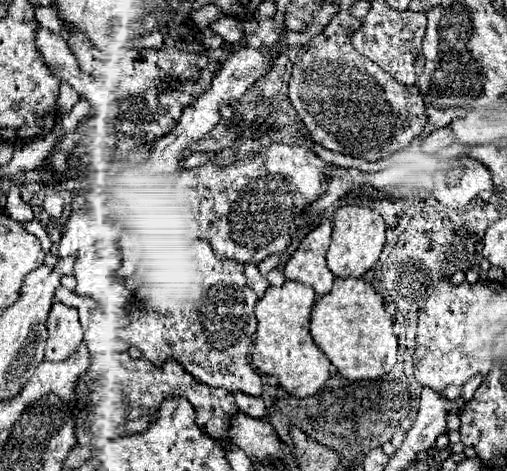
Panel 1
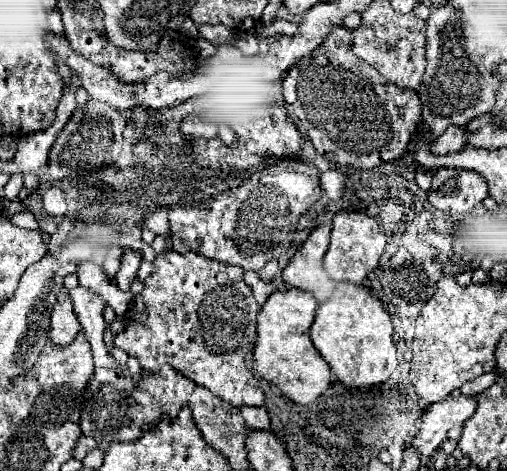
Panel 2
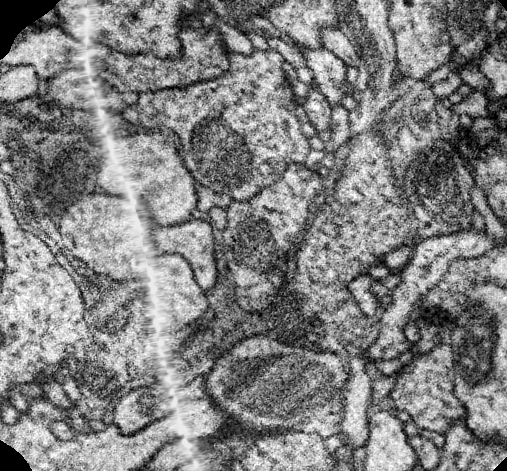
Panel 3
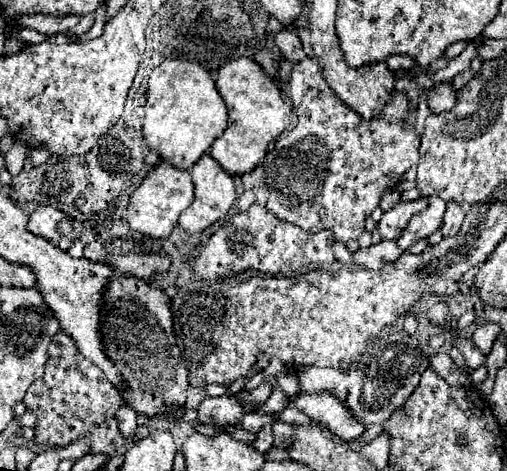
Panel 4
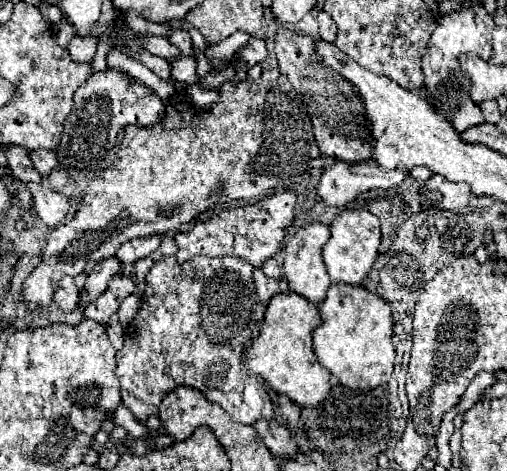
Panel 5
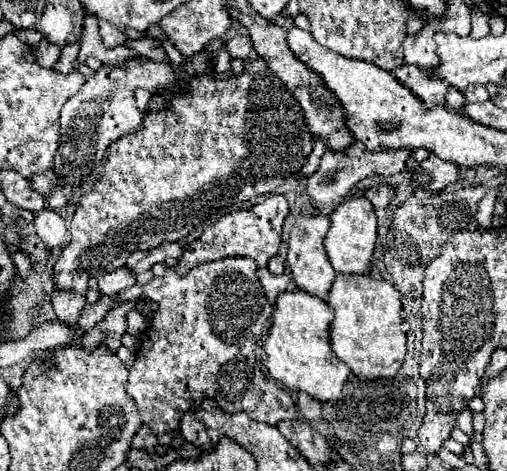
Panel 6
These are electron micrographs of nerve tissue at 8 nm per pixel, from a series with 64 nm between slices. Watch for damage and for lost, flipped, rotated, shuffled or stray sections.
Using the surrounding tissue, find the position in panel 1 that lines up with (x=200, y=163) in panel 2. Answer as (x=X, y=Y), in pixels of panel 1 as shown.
(x=200, y=157)

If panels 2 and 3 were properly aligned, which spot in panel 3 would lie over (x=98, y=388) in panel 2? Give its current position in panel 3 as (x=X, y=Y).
(x=262, y=13)

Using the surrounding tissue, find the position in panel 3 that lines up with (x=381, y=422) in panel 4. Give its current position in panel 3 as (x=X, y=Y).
(x=479, y=221)

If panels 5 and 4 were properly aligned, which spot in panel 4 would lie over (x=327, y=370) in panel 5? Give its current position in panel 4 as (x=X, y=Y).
(x=217, y=87)

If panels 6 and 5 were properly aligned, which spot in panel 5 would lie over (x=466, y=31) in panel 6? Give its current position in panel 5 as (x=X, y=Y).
(x=487, y=55)

